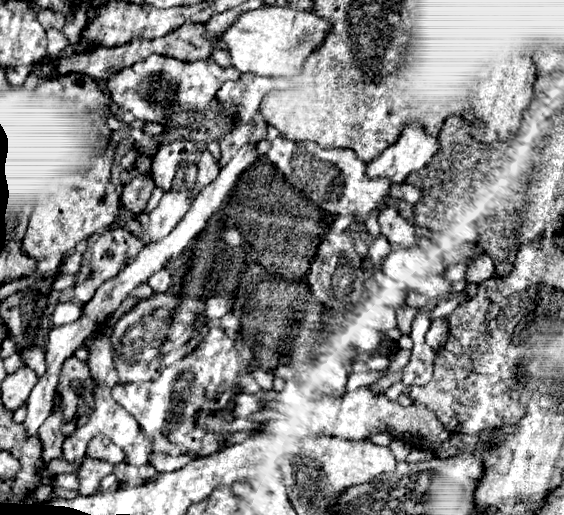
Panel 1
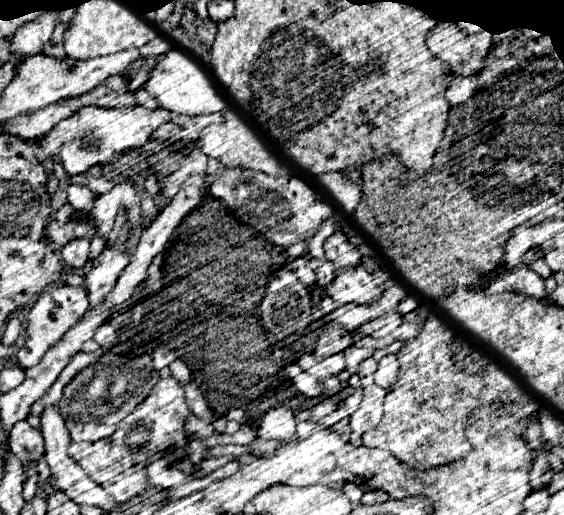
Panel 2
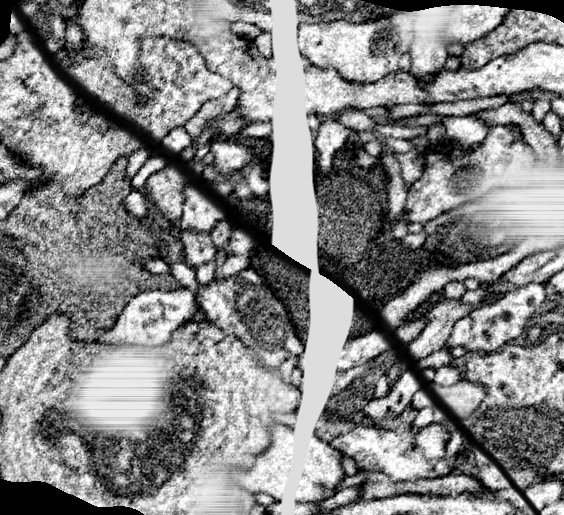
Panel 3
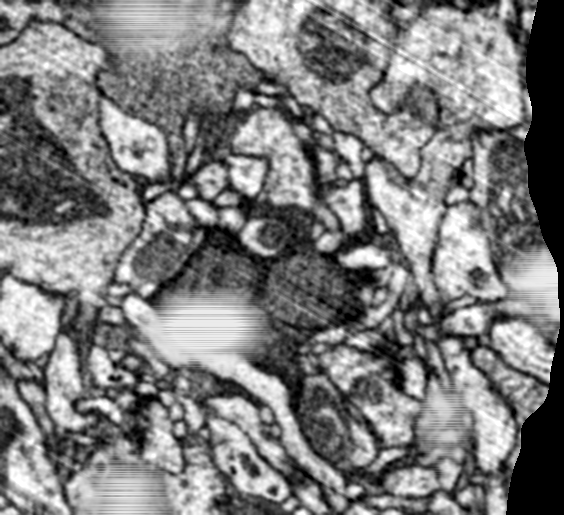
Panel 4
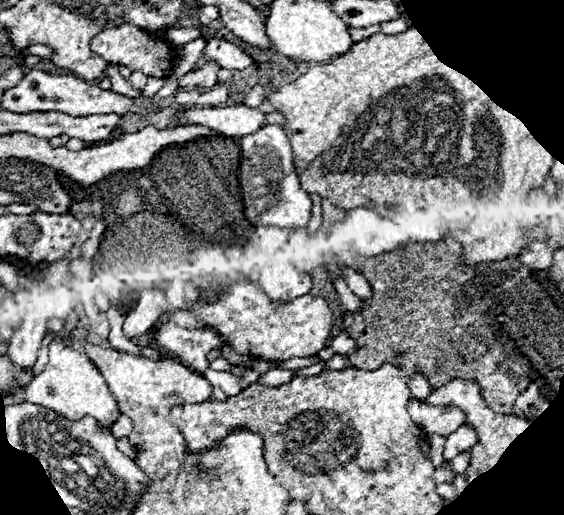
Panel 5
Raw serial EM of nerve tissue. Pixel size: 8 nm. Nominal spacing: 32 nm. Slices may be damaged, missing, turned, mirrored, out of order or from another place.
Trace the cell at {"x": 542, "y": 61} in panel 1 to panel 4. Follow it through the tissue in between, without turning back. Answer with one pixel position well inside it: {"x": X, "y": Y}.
{"x": 47, "y": 10}

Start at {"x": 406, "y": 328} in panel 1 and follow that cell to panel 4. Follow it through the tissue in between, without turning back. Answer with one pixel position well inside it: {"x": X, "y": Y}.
{"x": 327, "y": 159}

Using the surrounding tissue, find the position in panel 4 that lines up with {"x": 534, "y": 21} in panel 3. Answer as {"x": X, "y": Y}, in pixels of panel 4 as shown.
{"x": 534, "y": 402}

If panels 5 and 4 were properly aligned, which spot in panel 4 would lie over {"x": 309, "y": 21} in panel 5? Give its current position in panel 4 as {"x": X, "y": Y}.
{"x": 16, "y": 327}

